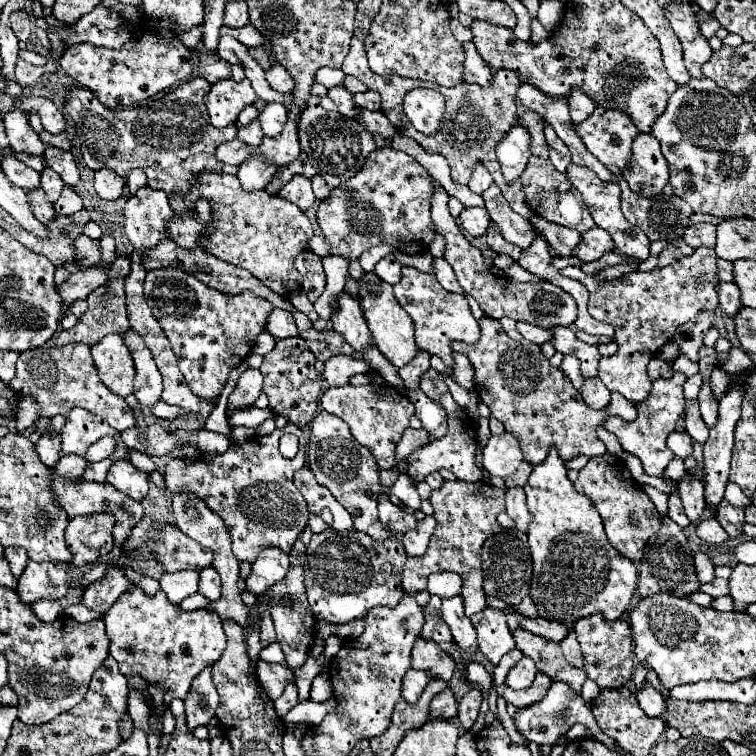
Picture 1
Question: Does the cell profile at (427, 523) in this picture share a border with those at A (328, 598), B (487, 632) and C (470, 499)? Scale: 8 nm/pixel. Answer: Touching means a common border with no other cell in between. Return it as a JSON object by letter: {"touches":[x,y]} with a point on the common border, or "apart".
{"A":{"touches":[404,548]},"B":"apart","C":{"touches":[429,541]}}

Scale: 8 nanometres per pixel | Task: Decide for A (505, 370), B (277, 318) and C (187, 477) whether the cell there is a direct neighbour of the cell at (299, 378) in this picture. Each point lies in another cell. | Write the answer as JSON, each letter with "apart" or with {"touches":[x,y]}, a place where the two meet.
{"A":"apart","B":{"touches":[288,337]},"C":{"touches":[295,425]}}

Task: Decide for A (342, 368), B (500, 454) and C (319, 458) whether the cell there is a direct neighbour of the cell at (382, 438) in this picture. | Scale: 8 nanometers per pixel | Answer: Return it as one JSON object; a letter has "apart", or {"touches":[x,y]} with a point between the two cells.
{"A":{"touches":[339,385]},"B":"apart","C":{"touches":[353,437]}}

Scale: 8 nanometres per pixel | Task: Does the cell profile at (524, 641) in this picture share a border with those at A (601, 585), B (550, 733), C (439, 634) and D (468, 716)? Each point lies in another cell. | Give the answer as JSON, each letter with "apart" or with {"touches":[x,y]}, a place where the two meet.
{"A":"apart","B":{"touches":[568,685]},"C":"apart","D":"apart"}

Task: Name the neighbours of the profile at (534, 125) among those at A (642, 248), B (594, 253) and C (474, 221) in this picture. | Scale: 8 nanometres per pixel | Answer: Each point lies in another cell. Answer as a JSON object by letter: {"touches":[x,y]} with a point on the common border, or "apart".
{"A":{"touches":[582,198]},"B":{"touches":[589,229]},"C":"apart"}

